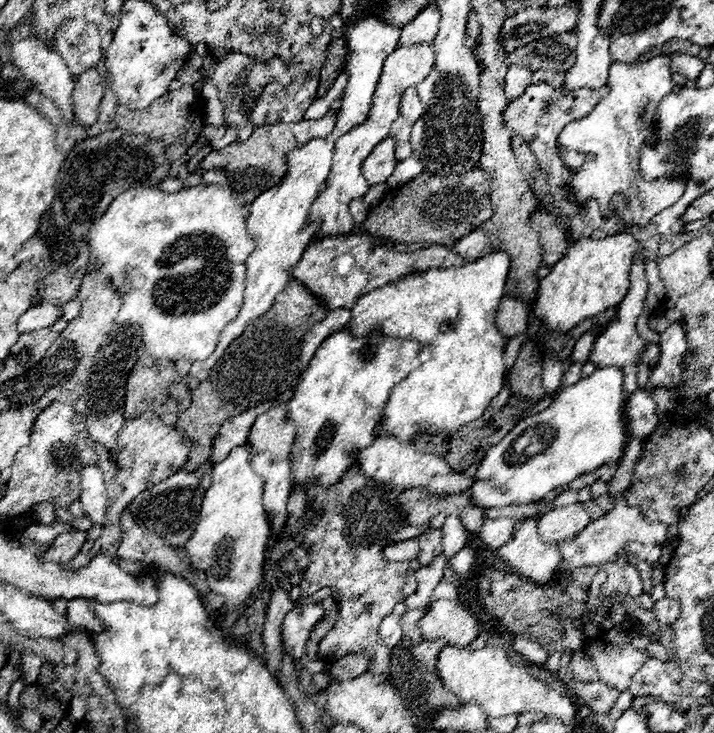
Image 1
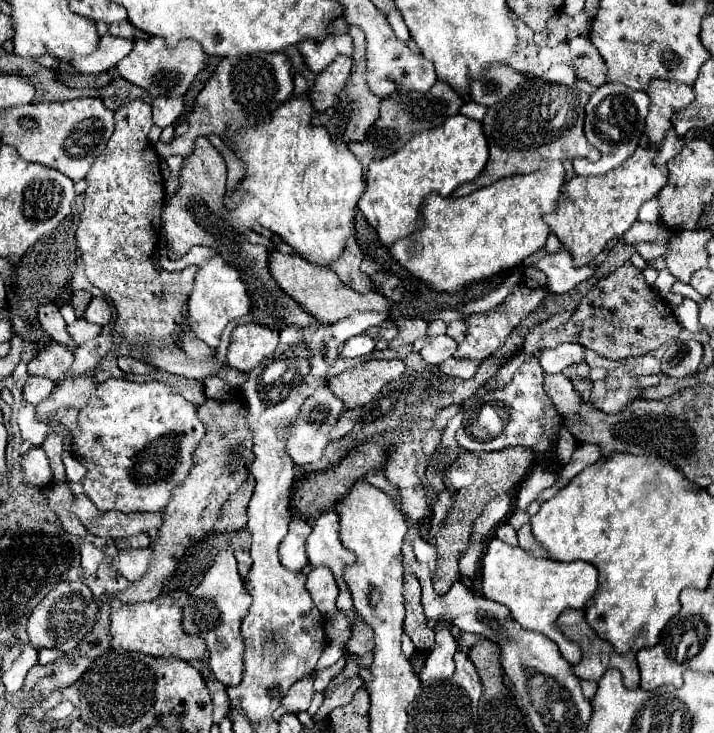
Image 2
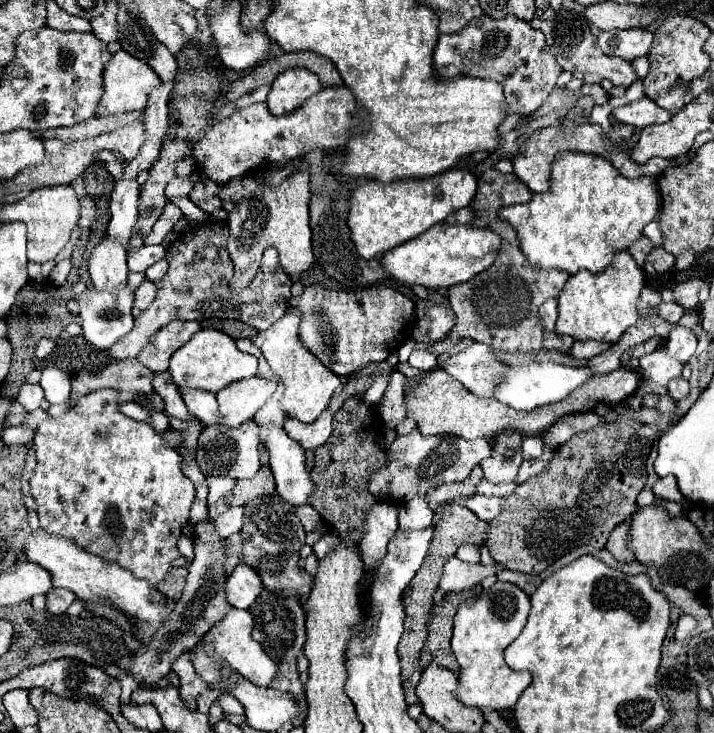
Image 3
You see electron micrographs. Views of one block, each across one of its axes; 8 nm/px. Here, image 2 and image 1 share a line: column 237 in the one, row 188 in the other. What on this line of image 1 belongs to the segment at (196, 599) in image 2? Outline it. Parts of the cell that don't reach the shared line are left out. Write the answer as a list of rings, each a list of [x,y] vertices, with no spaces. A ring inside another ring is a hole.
[[[656,56],[652,60],[646,60],[646,62],[640,62],[640,64],[624,64],[624,62],[612,62],[610,64],[610,70],[616,70],[616,84],[610,86],[610,94],[604,96],[590,114],[578,118],[578,120],[572,120],[570,124],[566,124],[566,128],[560,132],[558,136],[558,146],[564,146],[566,150],[574,150],[574,152],[582,152],[582,154],[594,154],[594,160],[588,160],[584,162],[578,170],[572,170],[570,172],[570,190],[572,194],[568,196],[570,202],[576,202],[580,204],[582,208],[590,202],[590,200],[596,200],[598,206],[600,206],[600,214],[604,218],[610,218],[610,216],[616,216],[620,222],[624,224],[630,224],[630,226],[644,226],[648,224],[658,212],[662,212],[664,208],[672,206],[680,196],[682,192],[686,190],[686,184],[688,184],[688,178],[690,178],[690,172],[680,172],[680,174],[672,174],[672,176],[660,176],[652,182],[646,182],[642,176],[640,176],[640,168],[638,168],[638,162],[640,162],[640,150],[644,146],[650,146],[654,142],[654,134],[656,134],[656,126],[654,126],[654,114],[658,110],[658,104],[660,100],[672,92],[674,84],[672,84],[672,72],[670,72],[670,66],[668,66],[670,58],[668,56]],[[616,194],[622,194],[626,198],[626,204],[628,208],[626,210],[610,210],[610,200],[616,196]]]

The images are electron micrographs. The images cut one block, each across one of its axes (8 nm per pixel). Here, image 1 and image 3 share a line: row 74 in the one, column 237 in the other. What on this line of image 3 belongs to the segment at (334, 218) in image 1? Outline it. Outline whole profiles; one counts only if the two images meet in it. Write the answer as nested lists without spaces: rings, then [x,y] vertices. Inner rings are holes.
[[[250,376],[216,392],[220,404],[218,424],[238,428],[244,420],[254,418],[256,410],[274,394],[278,382],[270,378]]]

